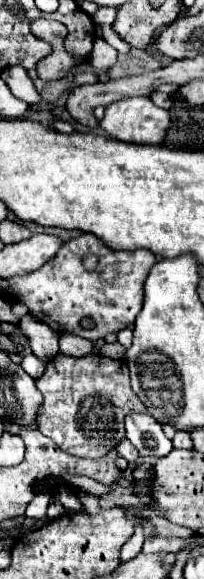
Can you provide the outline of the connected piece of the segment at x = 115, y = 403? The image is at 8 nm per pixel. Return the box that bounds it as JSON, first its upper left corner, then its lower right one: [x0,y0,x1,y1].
[37,353,145,459]

